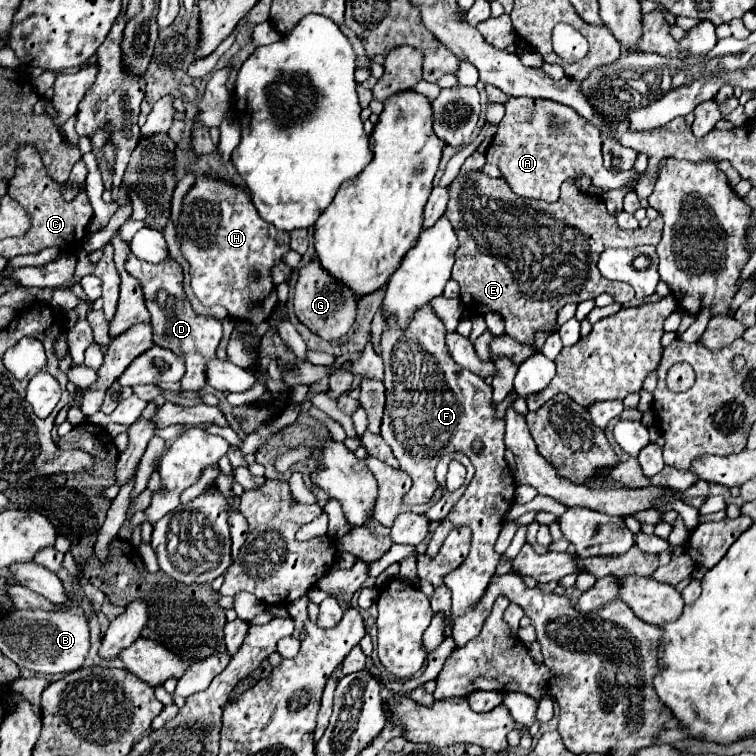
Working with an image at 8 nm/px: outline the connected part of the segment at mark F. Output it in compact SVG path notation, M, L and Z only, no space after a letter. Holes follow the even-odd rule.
M422 308L420 312L416 312L416 320L412 320L412 324L408 324L408 328L404 328L404 330L392 328L388 324L386 332L382 334L382 360L384 360L384 368L386 368L386 372L384 372L386 408L384 408L382 432L380 434L386 440L386 444L392 448L392 452L394 452L396 460L400 462L402 470L408 472L412 482L414 482L408 496L404 498L404 502L406 504L426 504L426 502L432 500L432 496L438 488L438 482L434 478L434 468L444 454L462 452L470 458L470 462L476 468L474 482L468 484L462 500L454 504L450 514L442 520L442 523L433 532L425 551L426 556L434 558L436 552L440 550L442 542L446 540L448 532L454 528L462 528L462 526L472 528L470 554L466 556L466 560L456 570L452 570L444 576L444 584L452 592L452 622L454 622L454 618L460 616L460 612L466 612L466 608L472 608L472 604L476 604L480 600L480 596L484 594L484 590L488 586L488 580L494 576L496 564L500 562L500 556L494 552L494 542L496 542L496 538L502 530L504 516L506 516L506 512L512 506L514 496L516 496L516 480L514 480L514 474L504 460L504 450L506 450L506 446L504 446L504 420L494 420L496 406L490 402L492 388L480 376L468 372L466 368L458 366L452 360L448 346L446 346L446 328L444 328L442 320L434 314L432 308ZM474 440L480 440L484 444L482 454L472 452Z

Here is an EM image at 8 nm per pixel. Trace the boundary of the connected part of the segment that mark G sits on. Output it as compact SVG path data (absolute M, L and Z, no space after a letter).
M312 260L310 264L306 264L300 270L300 276L298 276L298 282L294 288L294 312L296 312L298 320L306 328L310 328L314 334L318 334L320 338L324 338L324 340L342 338L354 324L356 304L358 304L356 298L346 288L342 288L340 282L336 282L332 276L328 276L320 268L318 260Z

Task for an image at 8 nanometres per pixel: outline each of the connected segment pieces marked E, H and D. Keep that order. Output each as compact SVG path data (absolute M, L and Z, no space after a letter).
M470 170L466 176L458 174L458 176L448 184L448 192L450 192L450 200L448 200L448 206L446 206L444 216L446 216L446 218L450 220L450 224L454 226L454 232L456 232L458 242L460 242L460 246L458 246L458 250L456 250L456 264L454 264L454 268L452 268L452 278L460 284L460 300L462 300L466 312L470 312L472 316L474 316L474 314L480 316L480 314L488 314L488 312L498 312L498 314L502 314L504 324L506 324L506 334L508 334L508 336L516 336L516 340L520 340L522 344L532 344L536 332L540 332L540 330L552 330L552 328L556 326L556 312L558 312L564 304L568 304L568 302L580 304L580 302L584 302L584 300L596 298L596 296L600 296L600 294L606 292L606 294L614 296L616 302L628 304L628 302L634 298L632 288L630 288L628 284L624 284L624 282L612 282L612 280L606 280L604 276L600 276L600 272L598 272L598 268L596 268L596 262L598 262L600 254L602 254L606 248L634 248L634 246L642 246L642 244L652 244L652 246L656 246L656 244L660 242L660 236L662 236L662 224L664 224L664 222L662 222L662 216L656 218L656 220L652 220L646 228L622 230L622 228L618 228L616 218L608 214L608 210L606 210L606 206L604 206L604 200L602 200L600 196L592 196L592 194L580 192L580 190L576 188L574 180L566 180L566 182L562 184L560 200L558 200L558 202L552 202L552 204L542 202L542 200L530 200L530 198L516 196L516 194L508 188L508 184L506 184L504 178L498 178L498 180L496 180L496 178L490 178L490 176L486 176L484 172L480 172L480 170Z
M198 178L184 200L176 236L190 262L192 290L204 306L220 304L232 318L252 324L270 318L278 300L268 270L282 262L282 254L290 250L290 234L264 222L240 188L214 178Z
M128 254L126 260L126 272L134 276L140 282L140 288L144 292L144 304L150 312L150 324L152 324L152 340L158 346L166 346L168 350L176 352L186 362L186 374L181 383L181 391L199 392L206 386L204 376L204 364L212 358L216 358L216 348L222 338L222 322L212 316L198 316L184 290L182 290L182 268L168 256L160 264L150 264L134 254Z

